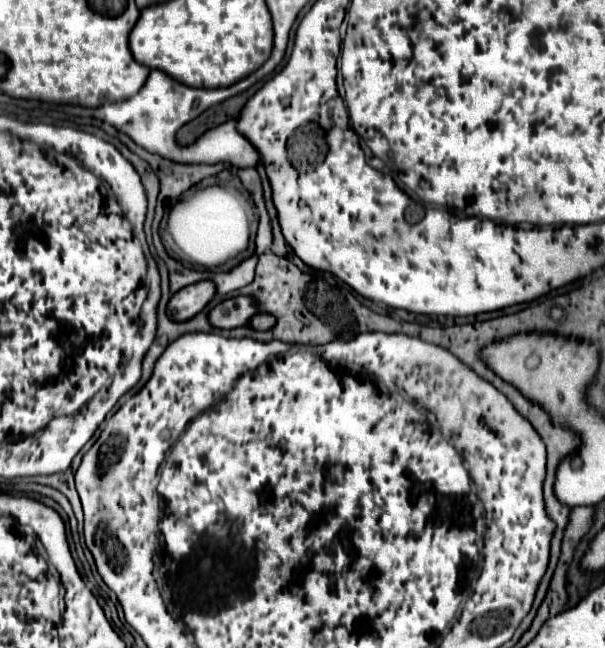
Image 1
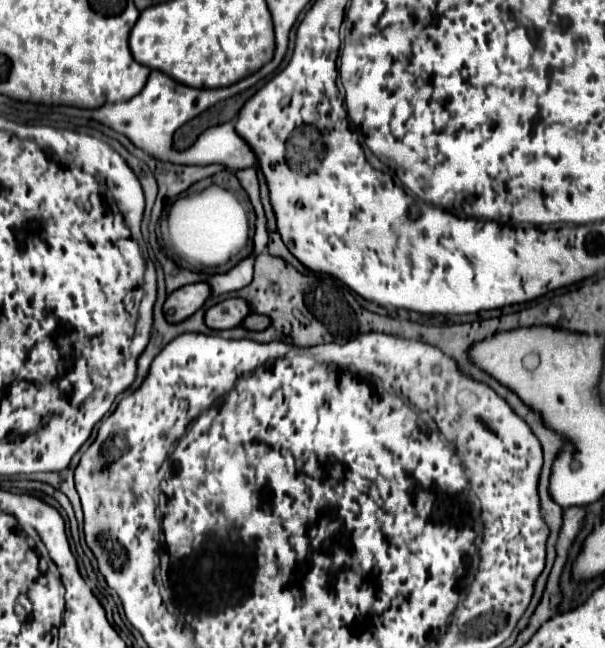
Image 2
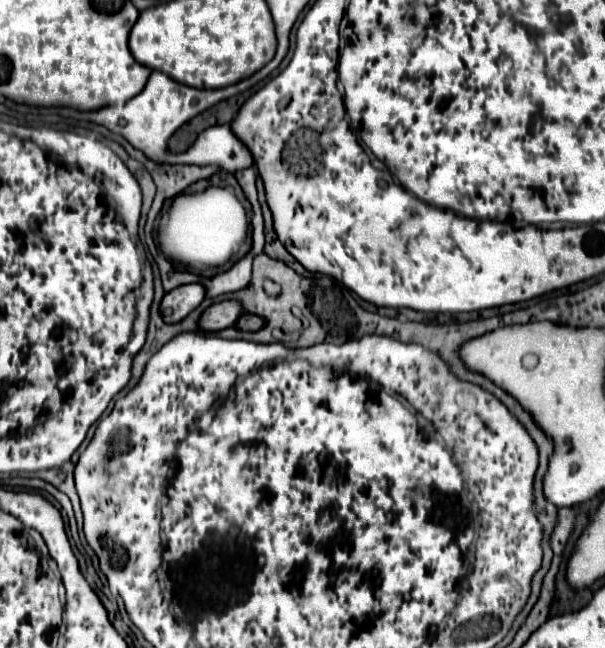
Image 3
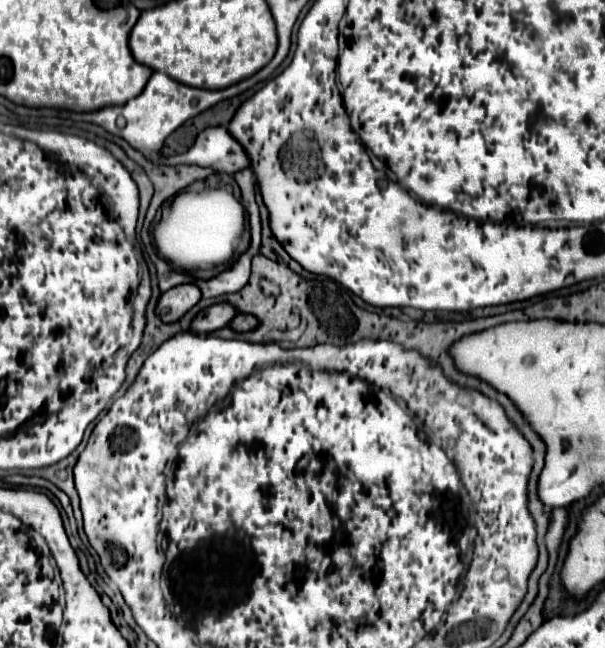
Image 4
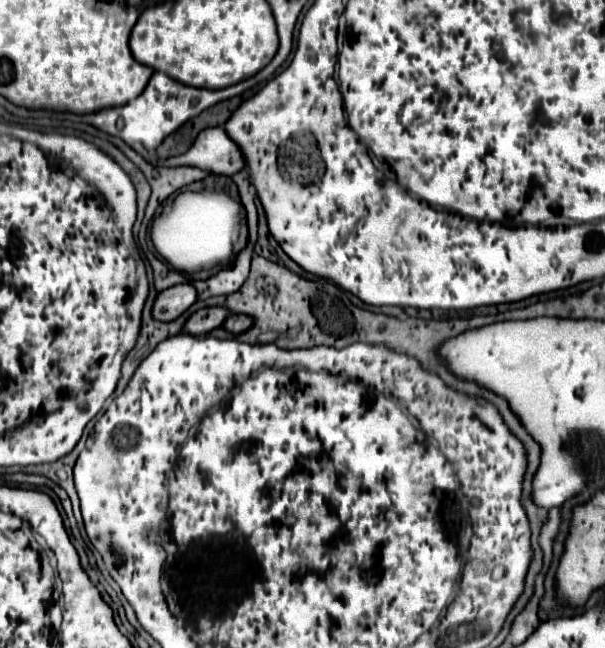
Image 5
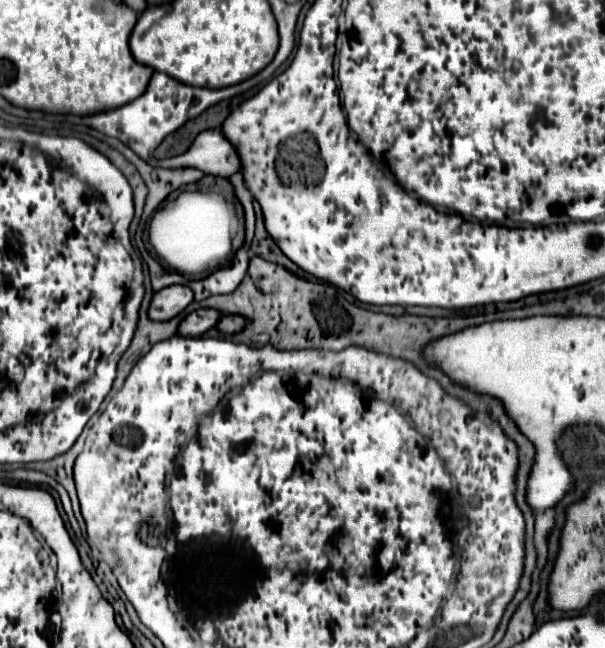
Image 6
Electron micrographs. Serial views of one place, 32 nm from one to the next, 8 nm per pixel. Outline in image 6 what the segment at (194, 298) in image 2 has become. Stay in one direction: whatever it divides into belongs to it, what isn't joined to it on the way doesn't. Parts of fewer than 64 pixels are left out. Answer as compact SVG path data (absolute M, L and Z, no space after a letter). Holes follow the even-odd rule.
M168 286L152 296L148 318L150 320L170 320L180 314L192 302L192 292L188 286Z

